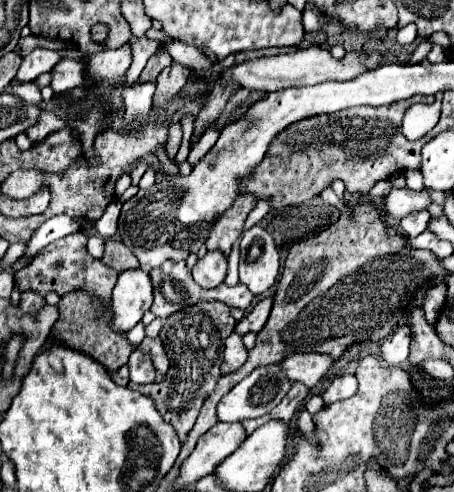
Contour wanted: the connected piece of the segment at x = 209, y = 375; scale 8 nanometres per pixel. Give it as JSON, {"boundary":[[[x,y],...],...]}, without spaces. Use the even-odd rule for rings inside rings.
{"boundary":[[[200,300],[194,306],[174,312],[162,322],[162,330],[160,330],[160,340],[164,342],[164,350],[168,358],[172,360],[172,368],[168,370],[168,376],[162,382],[154,382],[146,386],[138,386],[132,382],[126,384],[128,388],[138,390],[140,394],[154,400],[156,410],[160,412],[164,420],[172,422],[182,442],[186,440],[190,428],[194,426],[204,400],[208,398],[218,378],[222,376],[220,364],[222,364],[224,340],[232,334],[234,326],[236,326],[236,320],[230,314],[230,306],[216,300],[212,302]]]}

